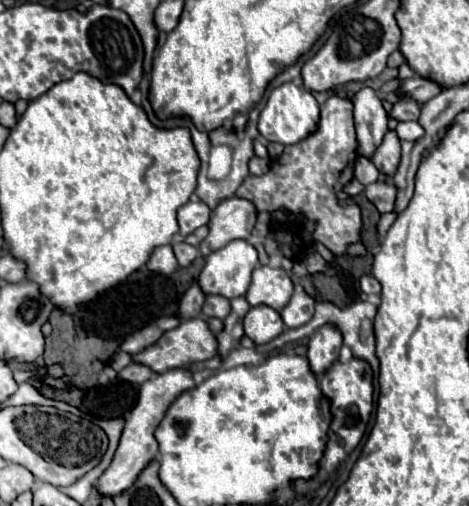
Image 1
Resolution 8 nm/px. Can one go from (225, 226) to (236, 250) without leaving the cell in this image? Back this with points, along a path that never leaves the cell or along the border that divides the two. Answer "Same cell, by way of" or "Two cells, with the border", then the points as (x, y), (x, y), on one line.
Two cells, with the border (206, 258), (208, 254), (222, 249), (231, 241), (242, 239), (249, 242)

